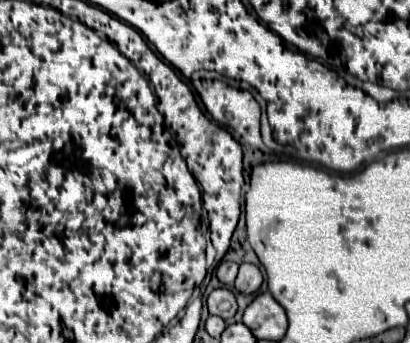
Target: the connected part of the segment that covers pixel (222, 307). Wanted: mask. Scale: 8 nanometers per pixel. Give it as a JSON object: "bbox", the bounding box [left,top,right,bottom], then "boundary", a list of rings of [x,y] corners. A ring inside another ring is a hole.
{"bbox":[206,288,238,320],"boundary":[[[218,288],[218,290],[210,292],[206,304],[208,304],[210,314],[216,314],[216,316],[220,316],[224,320],[230,320],[236,314],[236,308],[238,308],[234,294],[230,290],[226,290],[226,288]]]}

